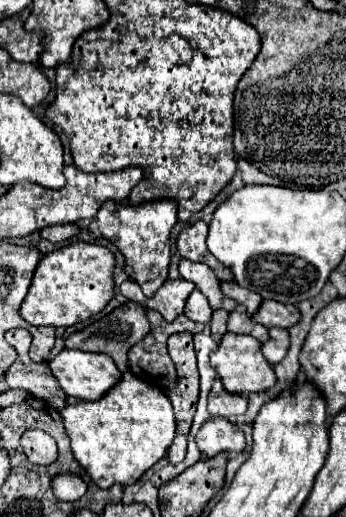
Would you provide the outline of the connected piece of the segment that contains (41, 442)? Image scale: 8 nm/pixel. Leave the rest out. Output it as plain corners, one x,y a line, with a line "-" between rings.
32,430
22,434
22,448
28,460
34,464
50,464
58,456
54,438
42,430

